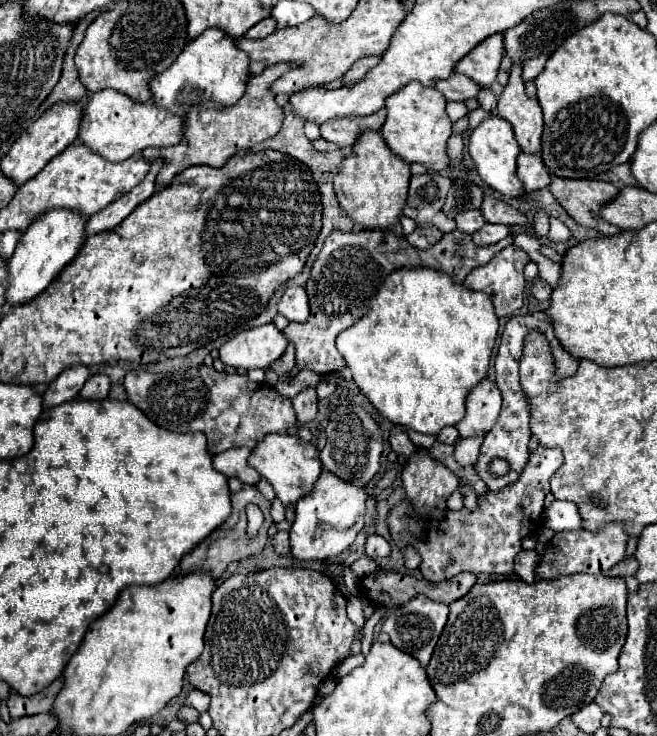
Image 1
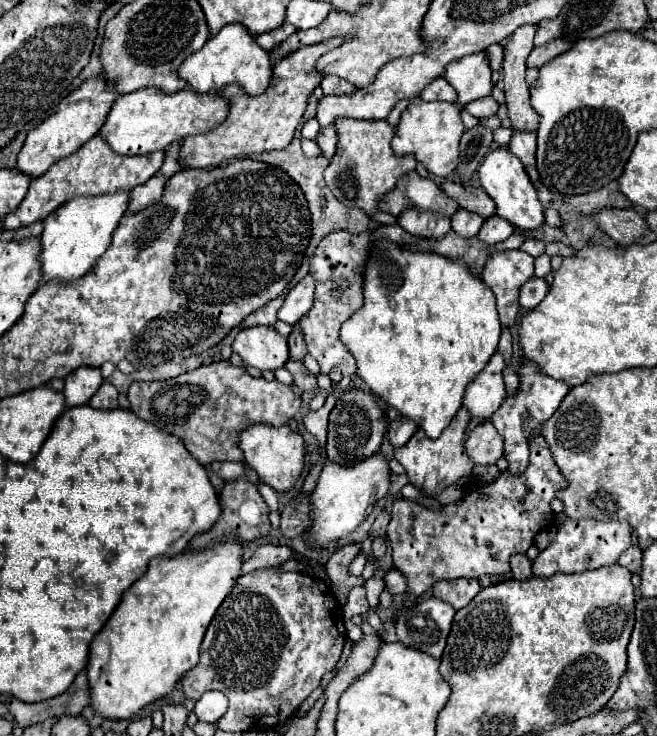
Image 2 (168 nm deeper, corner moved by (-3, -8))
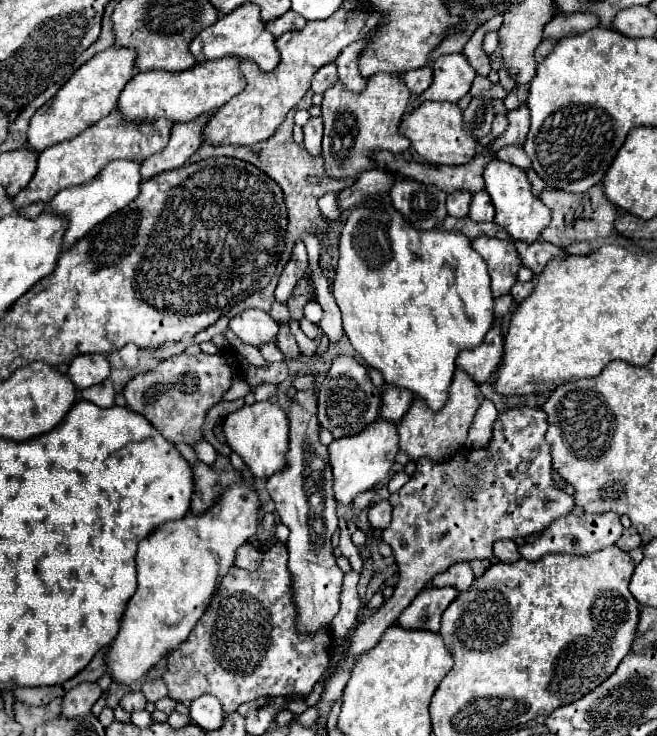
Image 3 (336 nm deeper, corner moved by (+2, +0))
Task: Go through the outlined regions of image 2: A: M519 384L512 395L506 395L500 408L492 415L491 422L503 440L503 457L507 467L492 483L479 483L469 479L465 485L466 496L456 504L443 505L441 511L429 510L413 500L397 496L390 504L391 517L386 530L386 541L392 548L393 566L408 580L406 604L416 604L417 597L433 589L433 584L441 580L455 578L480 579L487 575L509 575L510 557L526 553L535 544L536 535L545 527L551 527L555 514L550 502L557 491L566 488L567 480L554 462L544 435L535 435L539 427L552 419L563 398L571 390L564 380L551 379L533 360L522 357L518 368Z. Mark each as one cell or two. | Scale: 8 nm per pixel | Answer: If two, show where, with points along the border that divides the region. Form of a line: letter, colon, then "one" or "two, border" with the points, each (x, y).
A: two, border (534, 435), (528, 443), (529, 456), (525, 469), (518, 475), (504, 471)

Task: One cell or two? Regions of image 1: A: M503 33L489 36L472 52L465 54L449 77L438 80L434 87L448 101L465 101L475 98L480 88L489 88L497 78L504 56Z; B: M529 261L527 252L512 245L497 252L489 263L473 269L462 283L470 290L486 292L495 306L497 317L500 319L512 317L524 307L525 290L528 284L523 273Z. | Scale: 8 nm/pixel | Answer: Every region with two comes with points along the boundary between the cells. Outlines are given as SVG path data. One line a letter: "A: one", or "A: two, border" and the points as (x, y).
A: two, border (454, 72), (457, 71), (466, 75), (480, 87)
B: one

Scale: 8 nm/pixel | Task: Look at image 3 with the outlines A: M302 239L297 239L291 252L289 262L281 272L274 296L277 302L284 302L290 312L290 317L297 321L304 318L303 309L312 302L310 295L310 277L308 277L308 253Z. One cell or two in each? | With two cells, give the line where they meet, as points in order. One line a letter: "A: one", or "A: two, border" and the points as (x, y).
A: two, border (307, 273), (292, 288), (286, 302)

